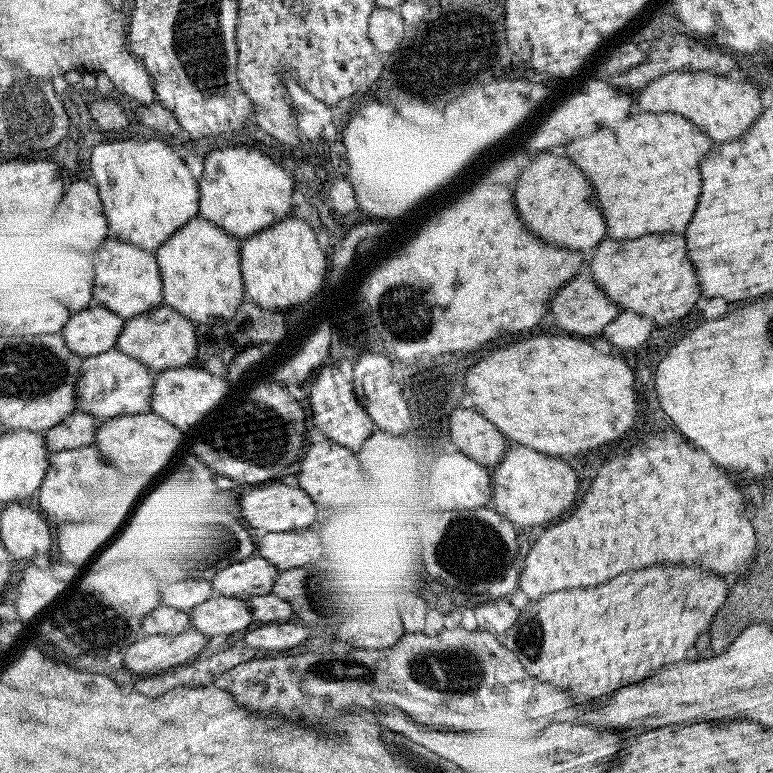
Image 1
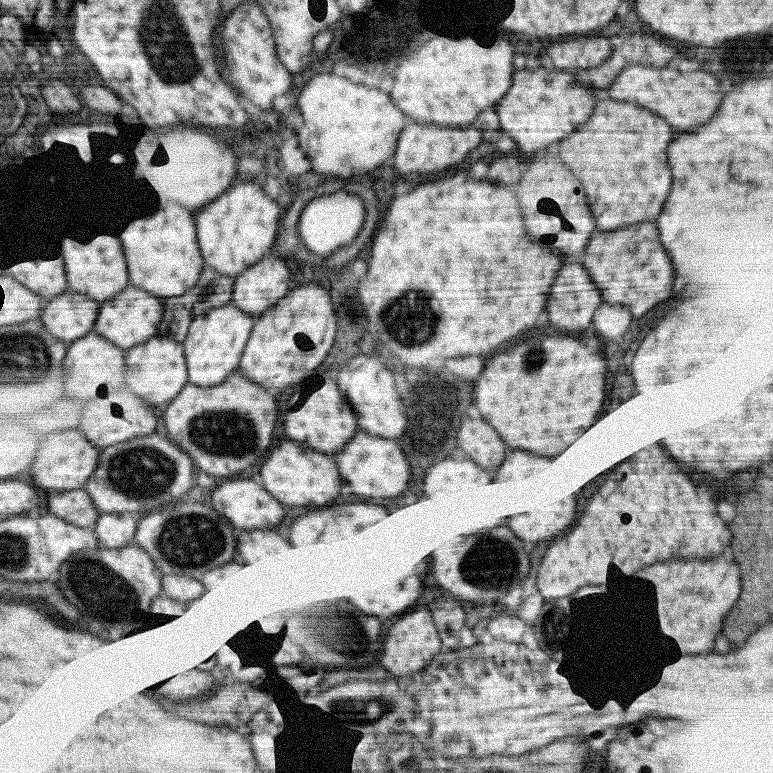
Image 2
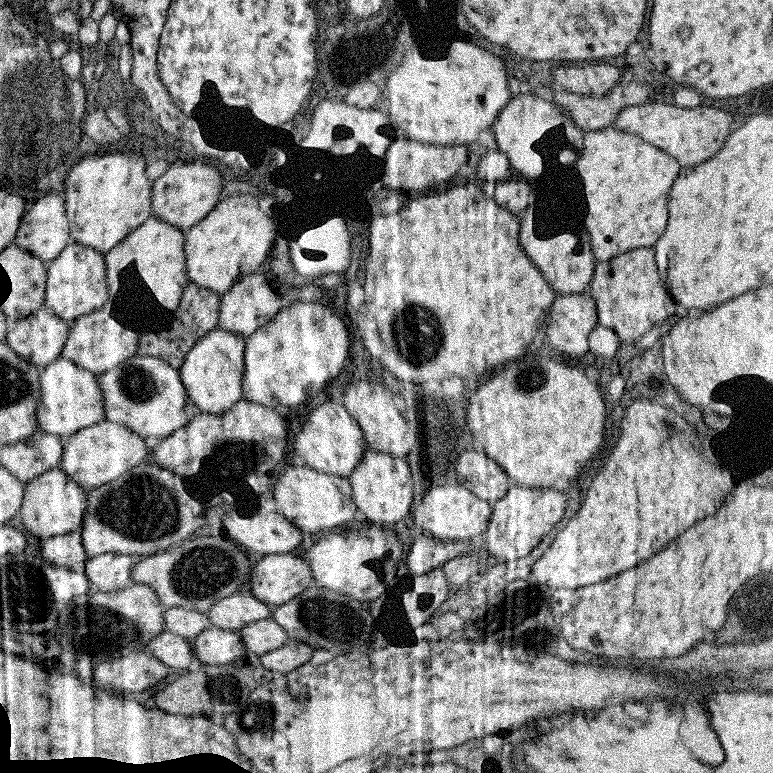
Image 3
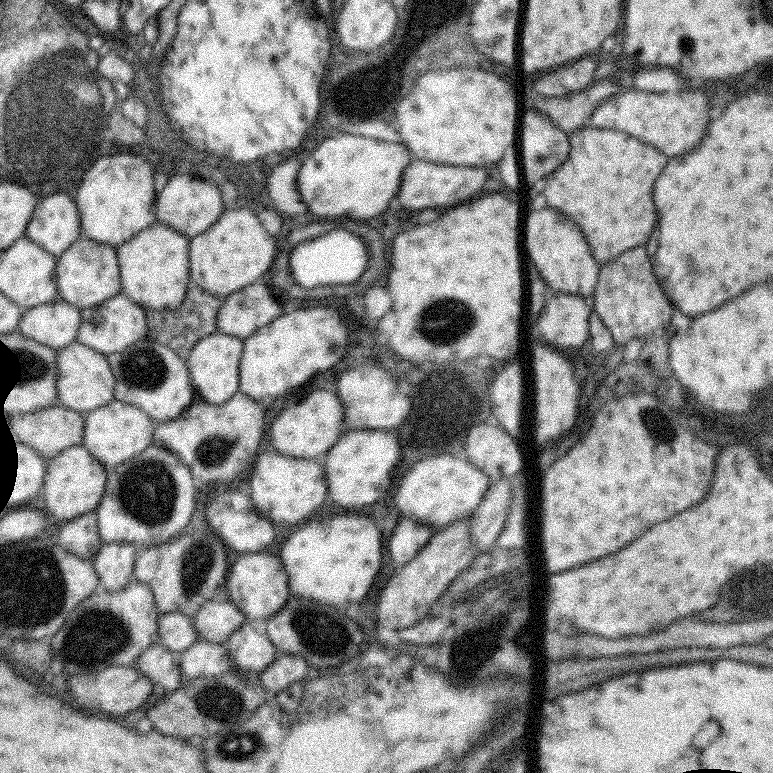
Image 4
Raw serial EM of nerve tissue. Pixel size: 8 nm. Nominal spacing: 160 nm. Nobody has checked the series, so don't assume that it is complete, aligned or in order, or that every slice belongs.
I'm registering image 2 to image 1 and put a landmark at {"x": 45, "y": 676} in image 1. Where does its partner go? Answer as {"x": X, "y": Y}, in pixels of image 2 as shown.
{"x": 61, "y": 636}

